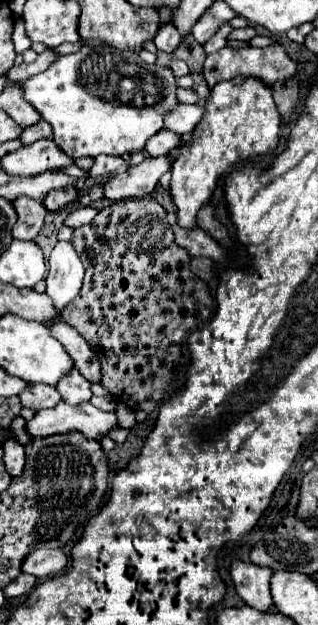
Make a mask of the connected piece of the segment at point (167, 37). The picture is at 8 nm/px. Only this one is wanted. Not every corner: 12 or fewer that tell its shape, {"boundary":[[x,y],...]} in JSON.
{"boundary":[[167,21],[159,25],[155,45],[173,53],[181,43],[181,33]]}

